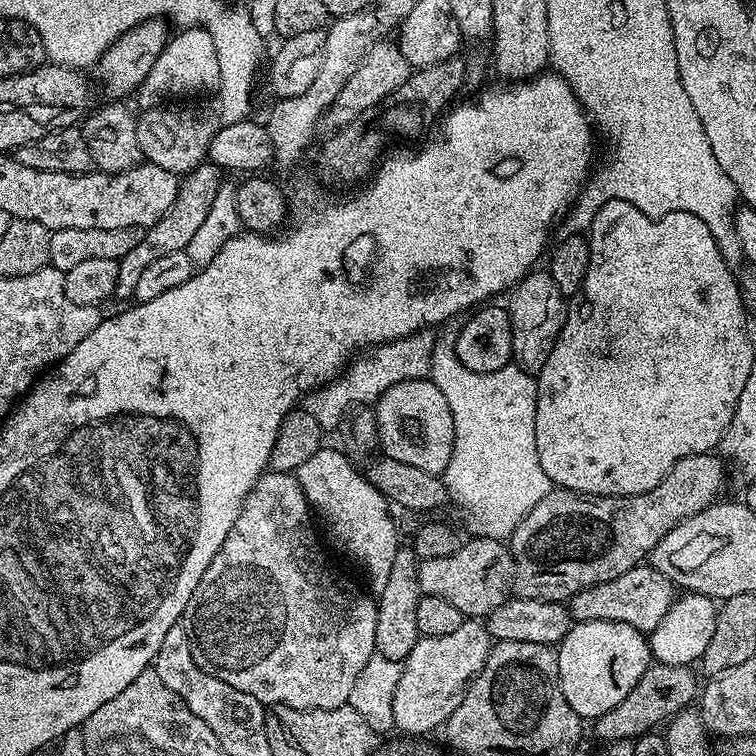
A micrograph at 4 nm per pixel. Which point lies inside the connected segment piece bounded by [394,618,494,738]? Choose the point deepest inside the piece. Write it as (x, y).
(433, 678)

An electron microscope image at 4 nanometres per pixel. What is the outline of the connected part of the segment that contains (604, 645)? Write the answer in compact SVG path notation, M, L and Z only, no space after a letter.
M582 622L573 623L563 640L556 648L558 658L558 678L560 689L570 702L570 710L578 714L585 721L595 721L597 716L606 714L634 690L638 678L648 669L650 663L650 649L645 633L634 630L634 626L626 626L626 622Z

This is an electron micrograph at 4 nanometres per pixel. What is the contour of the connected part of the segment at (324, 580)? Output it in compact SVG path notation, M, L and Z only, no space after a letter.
M265 471L264 475L256 479L256 484L244 500L242 510L238 514L238 522L234 522L230 534L226 534L226 542L222 542L210 566L206 566L206 574L202 574L202 582L198 582L182 617L184 629L188 631L190 650L194 654L194 662L198 667L206 674L234 686L234 690L242 690L242 694L250 694L258 698L258 702L265 706L285 704L291 708L317 708L318 710L345 707L354 681L358 678L358 674L362 674L362 666L366 666L366 662L370 662L370 658L377 655L376 600L367 591L364 593L354 581L332 573L332 568L328 565L323 550L320 549L320 540L312 529L312 520L314 521L314 513L295 475L290 472Z

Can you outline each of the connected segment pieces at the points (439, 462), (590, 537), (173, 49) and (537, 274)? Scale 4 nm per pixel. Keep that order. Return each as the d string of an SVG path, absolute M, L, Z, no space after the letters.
M430 378L390 386L390 390L375 401L374 407L383 455L418 466L418 470L426 470L435 476L443 474L450 462L450 454L454 454L454 418L446 398L442 398L442 390L438 390Z
M712 452L687 456L660 479L654 490L633 496L595 496L569 488L553 487L546 498L542 498L542 502L538 502L538 506L534 506L534 510L530 510L530 514L526 514L512 531L511 591L522 599L564 602L578 594L578 590L610 582L610 578L618 578L618 574L626 574L626 570L645 563L651 557L654 546L658 546L658 542L662 542L662 538L666 538L674 526L717 503L719 496L716 495L724 488L724 467L725 461Z
M185 27L173 35L167 46L158 54L158 62L150 66L150 74L140 83L138 97L140 108L157 107L167 96L176 96L179 92L200 92L203 88L216 90L220 85L219 54L215 49L214 38L204 27Z
M533 270L523 276L516 287L511 289L508 298L506 307L512 327L513 361L522 370L539 374L542 366L546 366L546 358L550 358L550 350L554 350L554 342L566 322L569 301L562 290L554 286L554 278L544 270Z

